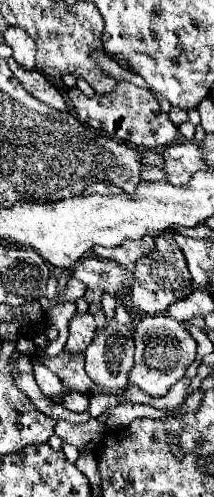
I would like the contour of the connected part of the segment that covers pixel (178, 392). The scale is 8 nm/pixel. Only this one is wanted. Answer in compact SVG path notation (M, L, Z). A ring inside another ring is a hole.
M180 379L180 381L170 389L170 393L168 393L166 397L162 397L162 399L148 397L148 399L146 399L146 403L148 403L148 405L152 405L152 407L156 407L156 409L174 409L176 405L180 405L180 403L184 401L188 385L190 385L190 381L188 381L188 379Z

